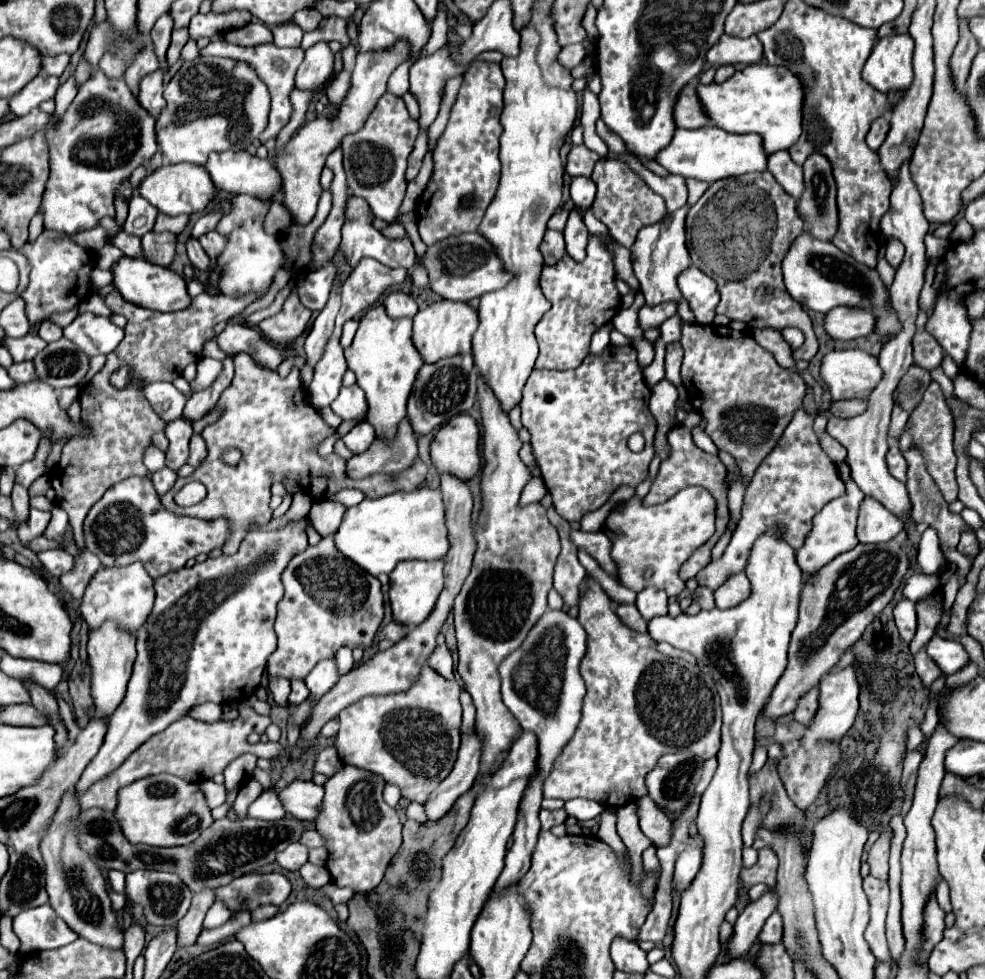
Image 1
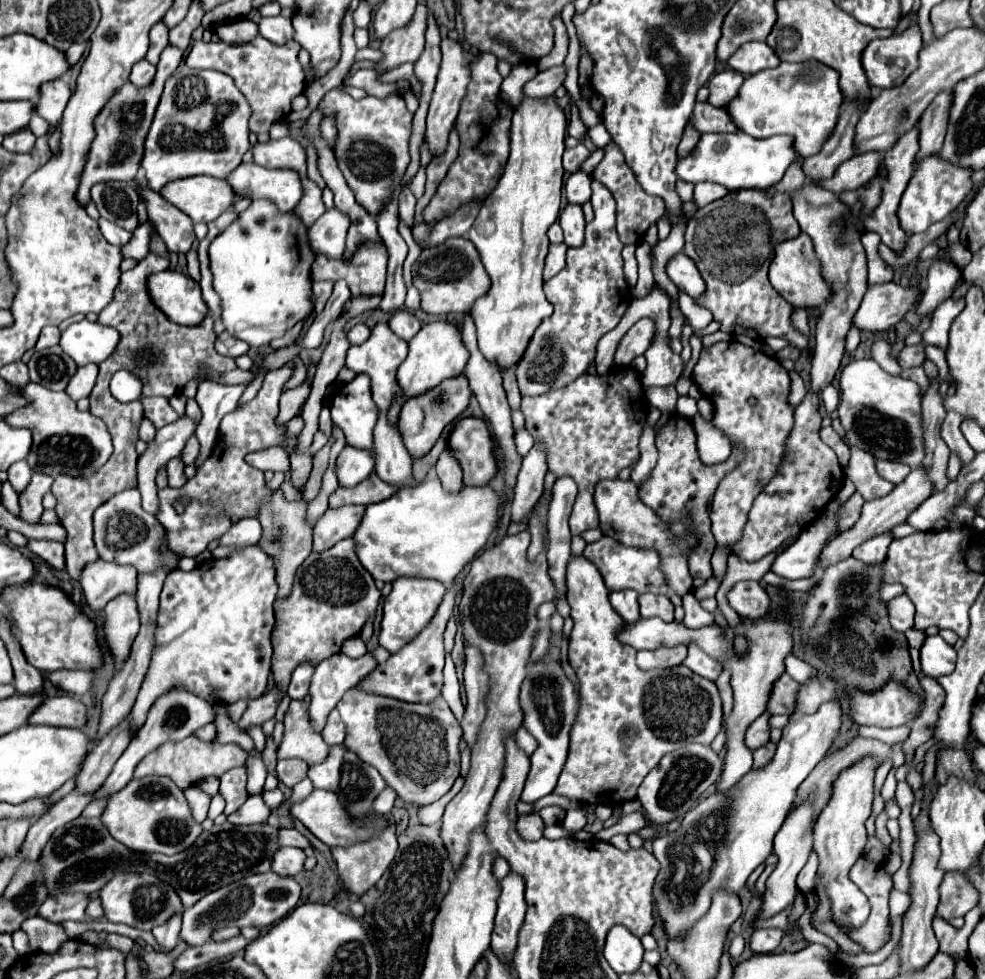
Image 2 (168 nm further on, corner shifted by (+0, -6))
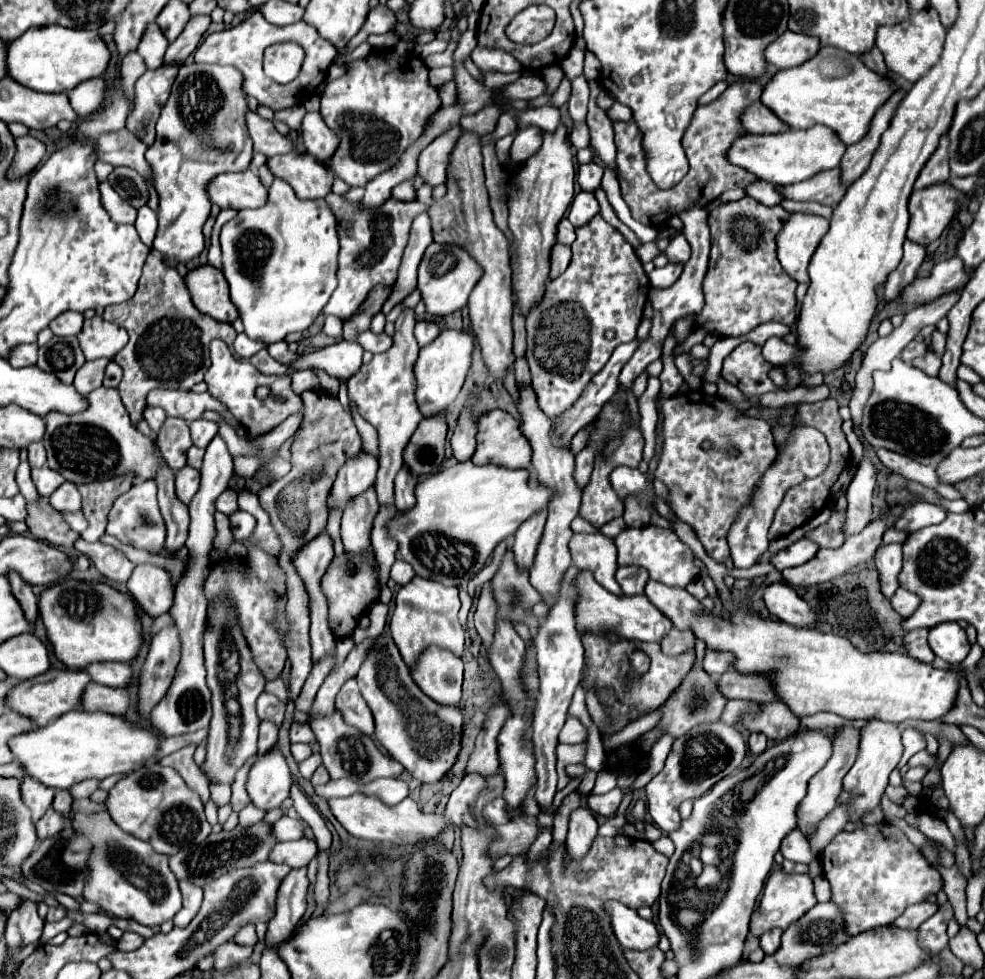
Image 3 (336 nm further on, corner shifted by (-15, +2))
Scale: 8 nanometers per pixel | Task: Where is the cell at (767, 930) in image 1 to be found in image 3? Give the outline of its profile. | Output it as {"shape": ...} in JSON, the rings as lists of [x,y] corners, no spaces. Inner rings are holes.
{"shape":[[[775,928],[775,930],[769,930],[767,934],[763,934],[761,936],[761,950],[765,952],[765,954],[773,954],[777,948],[779,948],[779,944],[781,944],[781,930],[779,928]]]}

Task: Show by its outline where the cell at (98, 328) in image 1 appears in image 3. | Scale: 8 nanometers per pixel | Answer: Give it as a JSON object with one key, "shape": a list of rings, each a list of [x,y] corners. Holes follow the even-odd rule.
{"shape":[[[93,316],[91,320],[85,320],[77,338],[87,360],[113,360],[115,354],[127,344],[127,330],[115,326],[113,322],[105,322],[101,316]]]}

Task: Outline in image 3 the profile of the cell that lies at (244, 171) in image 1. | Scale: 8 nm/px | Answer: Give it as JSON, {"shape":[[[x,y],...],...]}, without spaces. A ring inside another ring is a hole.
{"shape":[[[287,152],[283,156],[273,156],[267,160],[271,172],[279,178],[287,178],[291,182],[295,194],[303,200],[317,200],[325,198],[333,186],[331,168],[311,154],[297,154]]]}

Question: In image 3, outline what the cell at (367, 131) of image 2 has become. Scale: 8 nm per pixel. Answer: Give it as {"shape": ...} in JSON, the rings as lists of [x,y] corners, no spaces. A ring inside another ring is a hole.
{"shape":[[[371,48],[371,52],[365,58],[347,62],[345,74],[327,84],[325,92],[321,94],[321,116],[325,124],[339,136],[339,146],[327,160],[327,166],[341,180],[345,180],[349,186],[365,186],[371,178],[389,170],[399,160],[403,150],[415,138],[419,138],[427,118],[441,106],[441,98],[437,90],[429,84],[427,74],[429,68],[413,52],[399,56],[393,50]]]}

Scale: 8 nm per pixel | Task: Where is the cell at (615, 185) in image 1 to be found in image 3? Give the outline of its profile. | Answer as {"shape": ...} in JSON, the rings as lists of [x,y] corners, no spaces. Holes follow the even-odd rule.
{"shape":[[[735,80],[733,84],[727,86],[727,90],[713,100],[707,106],[699,106],[691,118],[691,126],[685,130],[683,134],[683,150],[685,156],[689,160],[689,172],[683,176],[683,180],[679,184],[675,184],[669,190],[659,190],[657,186],[653,186],[645,166],[647,166],[647,158],[645,158],[645,150],[643,150],[643,136],[639,126],[635,124],[635,120],[629,122],[617,122],[613,120],[613,132],[615,132],[615,148],[617,148],[617,156],[615,156],[615,164],[617,164],[617,180],[621,184],[621,196],[627,202],[631,216],[647,226],[655,226],[655,224],[663,224],[667,222],[667,216],[675,216],[679,212],[685,212],[691,206],[701,206],[705,208],[707,204],[711,204],[713,200],[717,200],[725,190],[729,188],[747,188],[749,184],[757,182],[757,176],[731,164],[727,160],[727,152],[731,148],[731,144],[747,134],[745,128],[741,126],[741,112],[751,106],[753,102],[757,102],[761,98],[761,86],[759,82],[751,82],[751,80]]]}

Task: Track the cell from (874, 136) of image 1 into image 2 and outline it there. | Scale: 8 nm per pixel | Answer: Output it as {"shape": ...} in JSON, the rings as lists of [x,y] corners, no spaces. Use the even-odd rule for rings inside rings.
{"shape":[[[866,152],[866,154],[852,156],[836,170],[834,178],[830,178],[828,182],[822,182],[818,186],[824,190],[830,190],[834,194],[840,194],[844,190],[856,190],[876,176],[880,160],[882,160],[880,152]]]}

